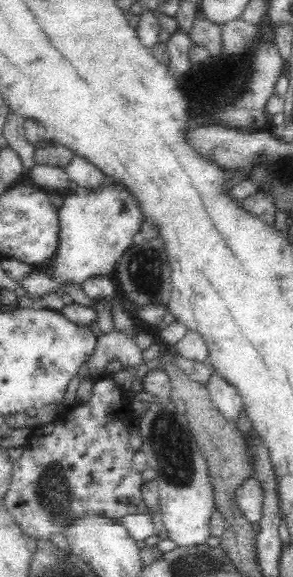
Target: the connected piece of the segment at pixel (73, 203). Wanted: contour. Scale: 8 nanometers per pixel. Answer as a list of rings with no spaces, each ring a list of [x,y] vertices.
[[[106,181],[98,190],[87,195],[69,192],[57,200],[59,218],[59,239],[54,257],[43,266],[34,269],[24,279],[19,280],[29,298],[41,303],[44,295],[61,297],[65,287],[82,287],[87,279],[108,276],[116,270],[119,259],[134,243],[137,231],[143,221],[141,210],[135,198],[123,186]]]

